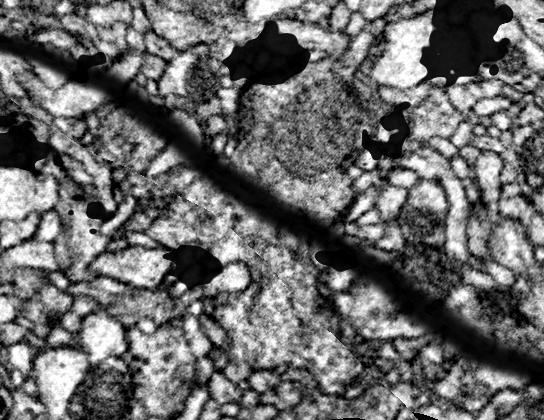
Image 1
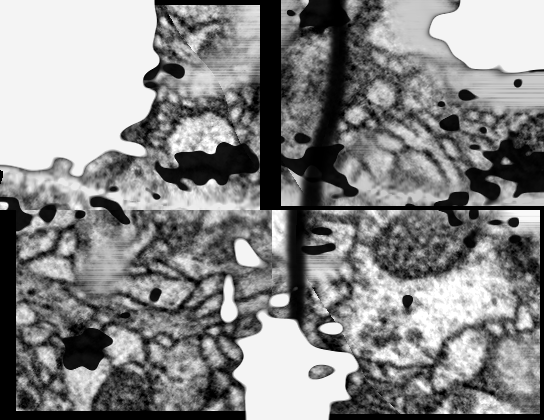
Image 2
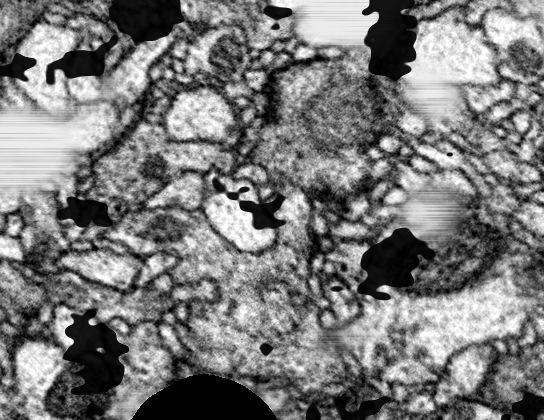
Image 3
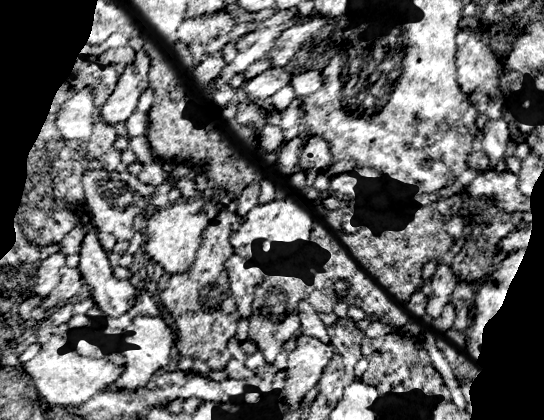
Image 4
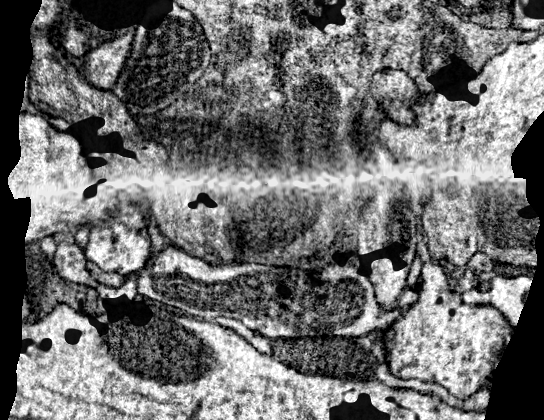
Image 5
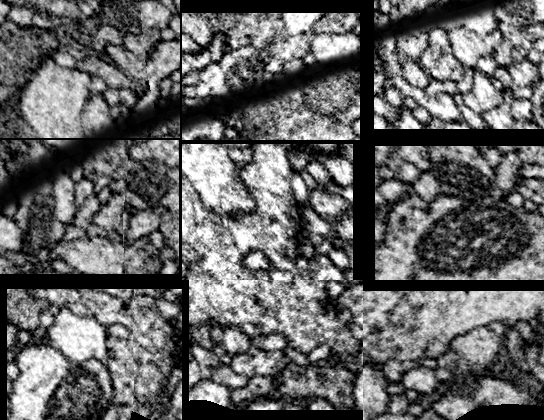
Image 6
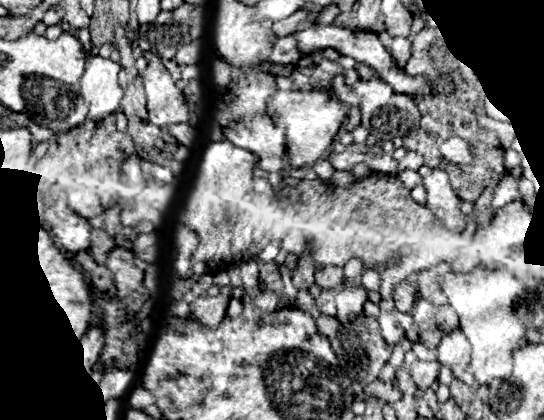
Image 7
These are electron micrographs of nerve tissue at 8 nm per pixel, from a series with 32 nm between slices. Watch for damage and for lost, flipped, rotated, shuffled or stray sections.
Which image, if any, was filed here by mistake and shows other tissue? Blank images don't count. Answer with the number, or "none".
5

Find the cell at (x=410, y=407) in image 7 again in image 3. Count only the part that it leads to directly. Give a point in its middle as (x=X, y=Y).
(x=527, y=174)

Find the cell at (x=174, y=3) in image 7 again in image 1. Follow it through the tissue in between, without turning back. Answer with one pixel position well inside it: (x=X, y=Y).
(x=50, y=226)

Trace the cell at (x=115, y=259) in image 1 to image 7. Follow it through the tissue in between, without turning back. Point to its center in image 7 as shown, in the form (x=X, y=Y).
(x=164, y=105)

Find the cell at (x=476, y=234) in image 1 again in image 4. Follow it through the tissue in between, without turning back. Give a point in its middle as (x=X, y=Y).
(x=334, y=1)

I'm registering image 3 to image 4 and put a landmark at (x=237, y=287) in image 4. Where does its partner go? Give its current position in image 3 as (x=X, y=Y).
(x=171, y=190)

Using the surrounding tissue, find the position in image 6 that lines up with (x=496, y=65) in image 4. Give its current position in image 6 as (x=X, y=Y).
(x=479, y=367)

